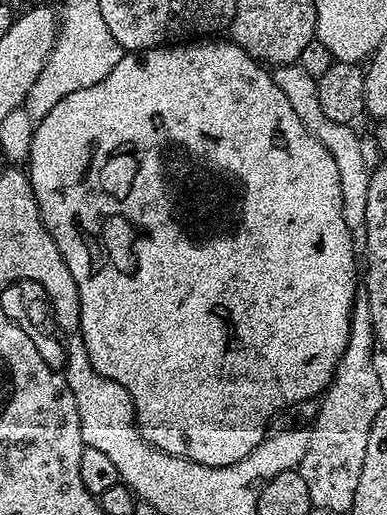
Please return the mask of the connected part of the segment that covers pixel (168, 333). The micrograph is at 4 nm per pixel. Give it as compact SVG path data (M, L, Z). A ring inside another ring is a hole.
M207 38L202 42L179 42L174 46L147 48L144 52L124 54L121 62L117 62L117 66L113 66L113 70L109 70L109 74L105 74L105 78L101 78L97 86L89 86L89 90L73 90L69 98L61 98L61 102L57 102L57 106L53 106L53 110L49 110L49 114L45 114L45 118L36 123L29 161L29 175L39 203L39 213L53 242L57 242L57 250L61 250L61 258L65 258L65 266L69 266L69 274L73 274L73 282L77 282L77 294L81 294L79 332L85 342L85 350L89 350L89 362L97 370L97 374L125 386L135 407L135 422L139 425L139 433L146 443L152 444L165 454L185 456L201 466L233 466L241 462L241 458L248 456L268 435L267 423L278 408L322 397L331 384L337 362L347 345L351 307L357 291L357 253L349 230L345 226L345 218L341 218L341 181L337 179L337 165L333 163L333 157L329 155L329 150L325 150L325 146L321 146L321 142L317 142L317 138L309 134L309 130L305 130L301 118L297 118L293 106L289 106L289 101L285 99L285 94L281 94L277 82L273 82L271 72L233 42L219 39L223 38Z

